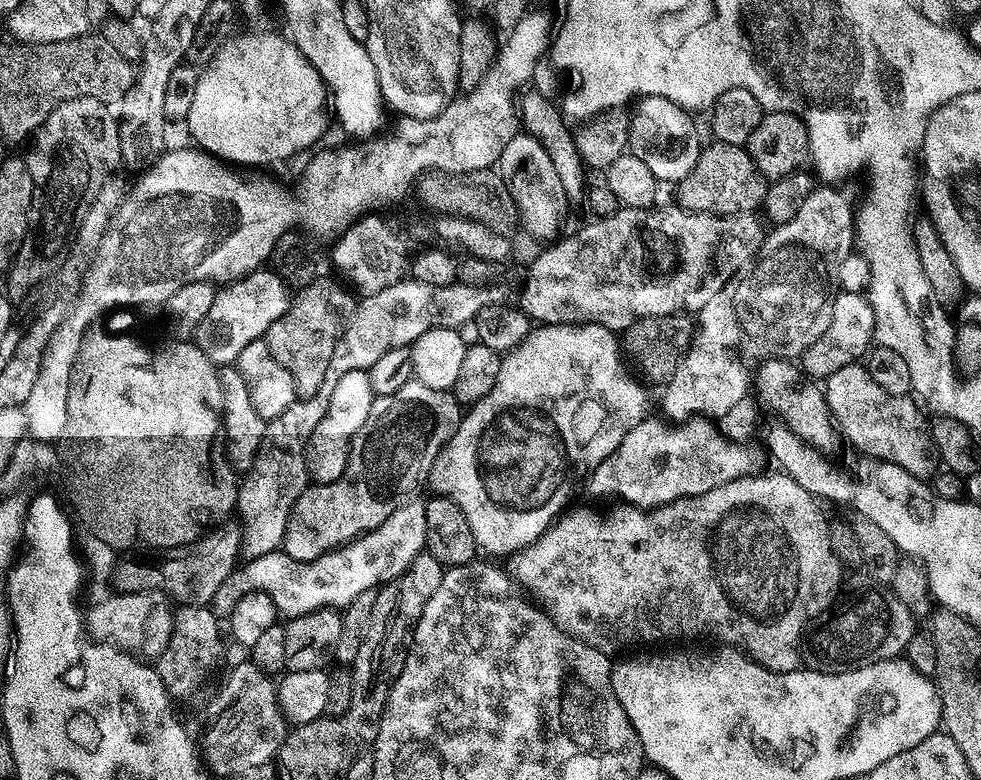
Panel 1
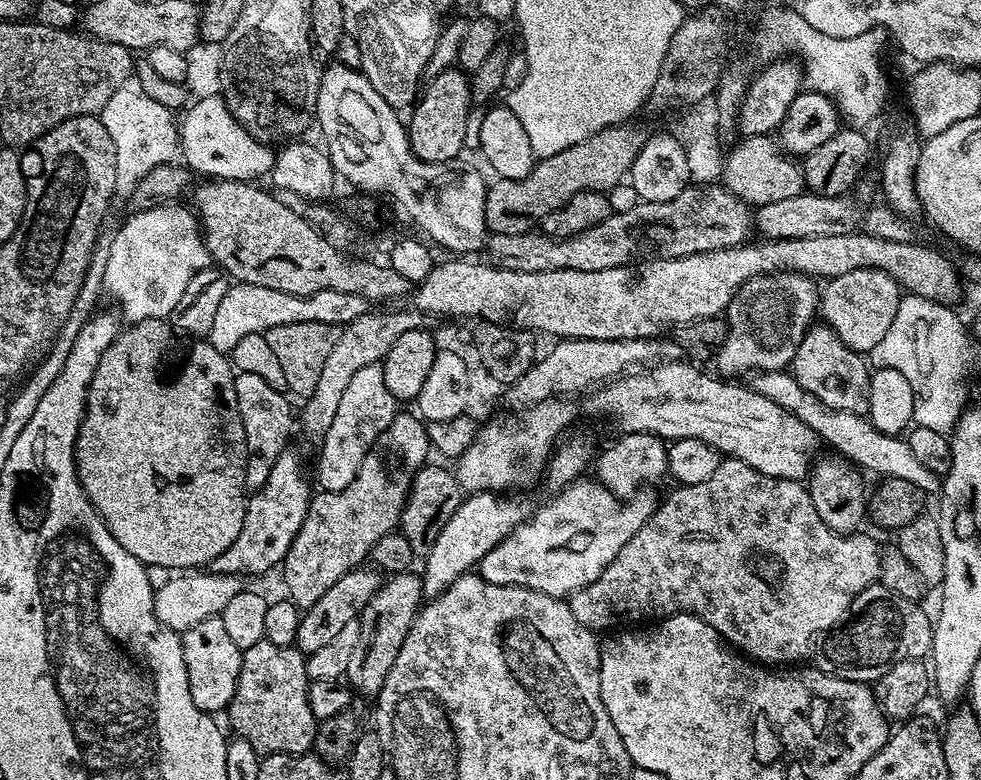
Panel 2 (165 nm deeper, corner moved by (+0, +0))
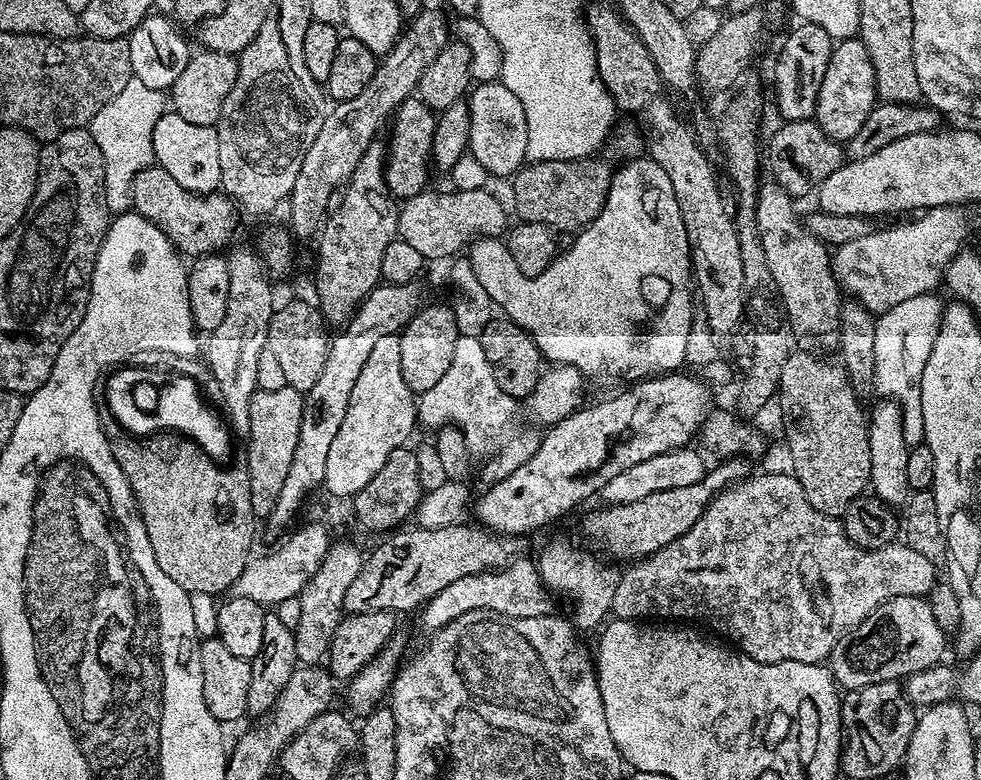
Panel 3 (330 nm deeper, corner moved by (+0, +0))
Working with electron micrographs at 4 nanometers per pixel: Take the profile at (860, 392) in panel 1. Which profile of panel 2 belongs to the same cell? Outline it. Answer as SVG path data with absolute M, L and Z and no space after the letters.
M823 322L813 323L798 346L790 372L820 403L836 411L867 413L870 364L861 353L851 352Z

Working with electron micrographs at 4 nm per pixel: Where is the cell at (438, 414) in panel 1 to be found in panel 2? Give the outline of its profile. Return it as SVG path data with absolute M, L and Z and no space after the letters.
M397 414L380 435L379 447L389 448L396 455L400 476L376 476L375 459L369 455L362 458L362 466L346 490L320 490L313 495L306 518L282 565L287 595L297 608L303 610L314 606L314 602L318 602L318 598L338 582L338 578L358 568L367 554L369 557L381 537L389 535L397 527L400 511L408 499L408 489L412 487L412 477L429 459L430 432L424 427L425 421L419 415Z

